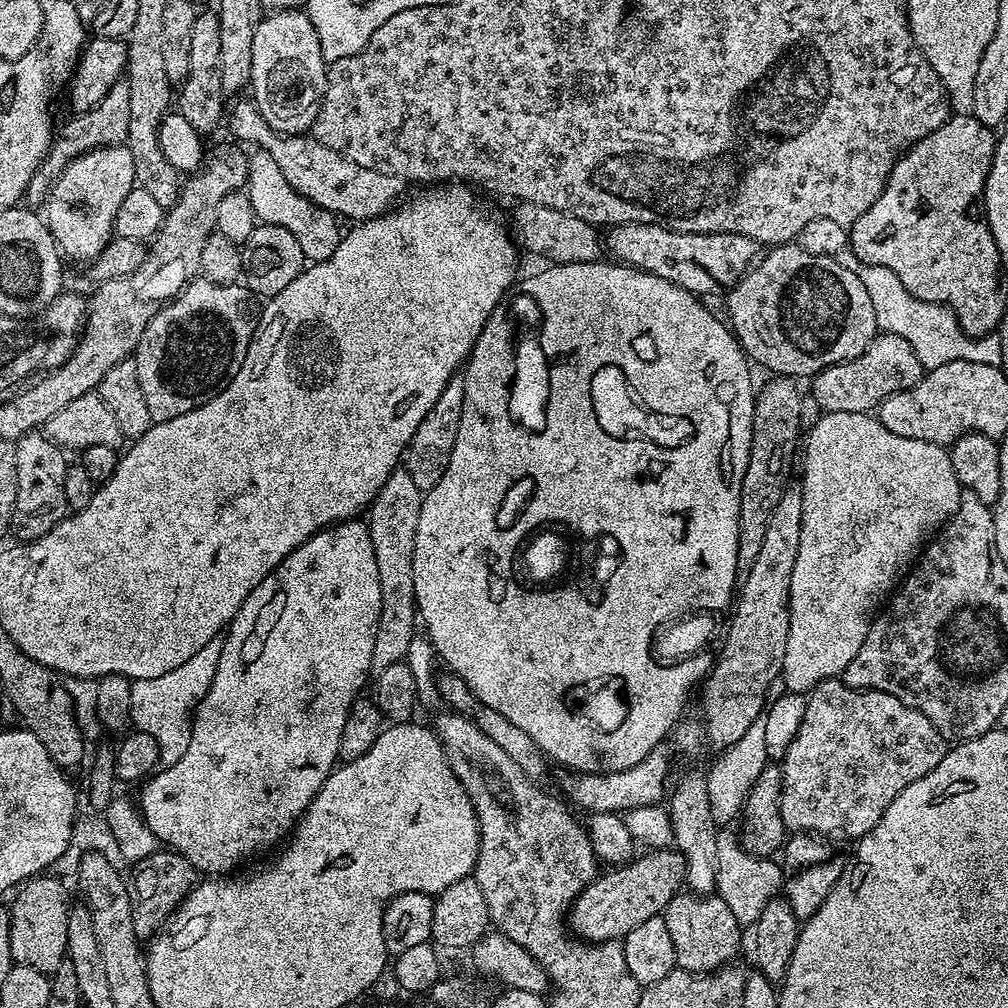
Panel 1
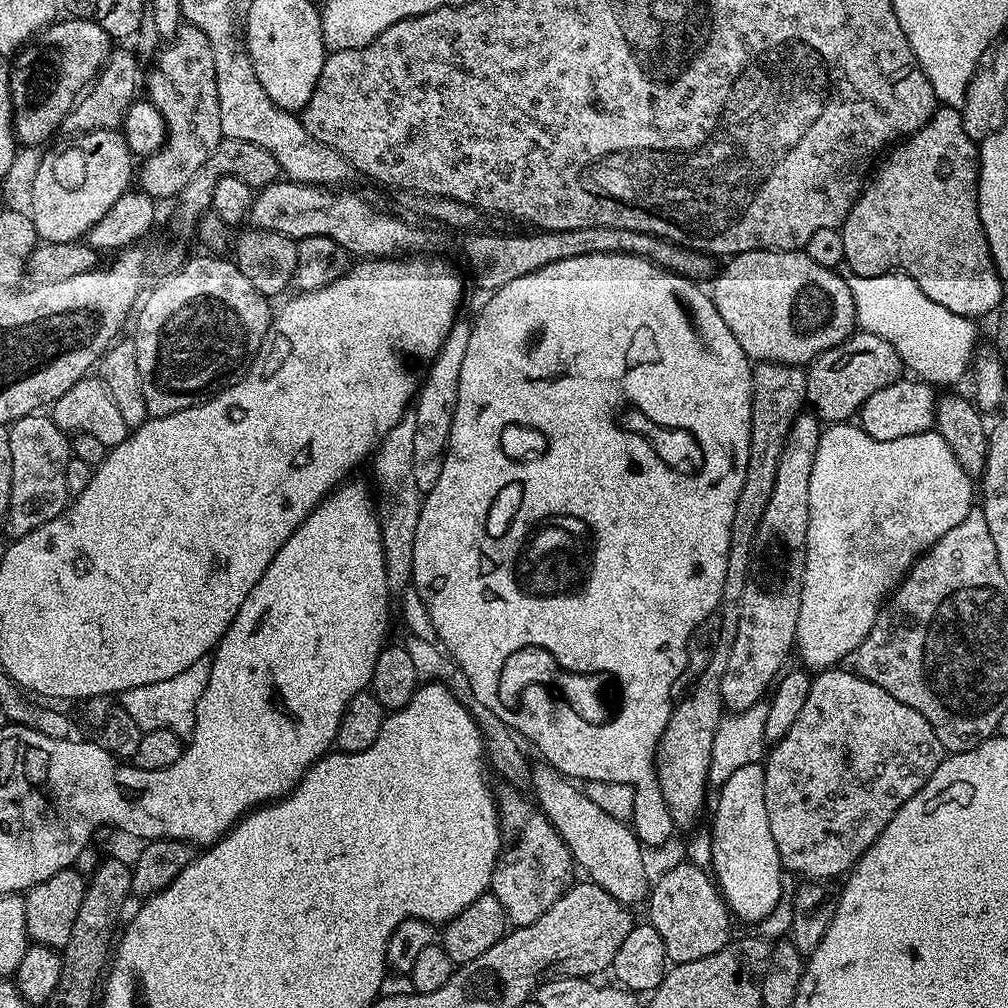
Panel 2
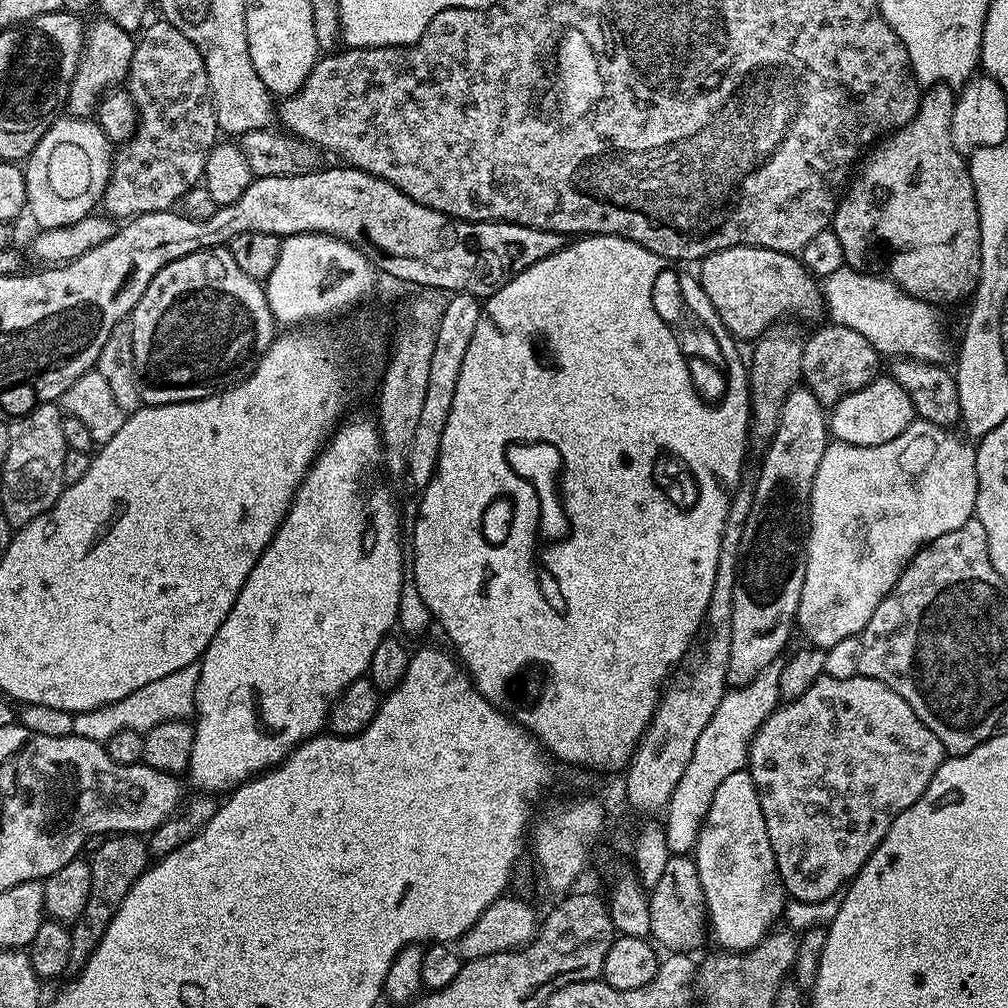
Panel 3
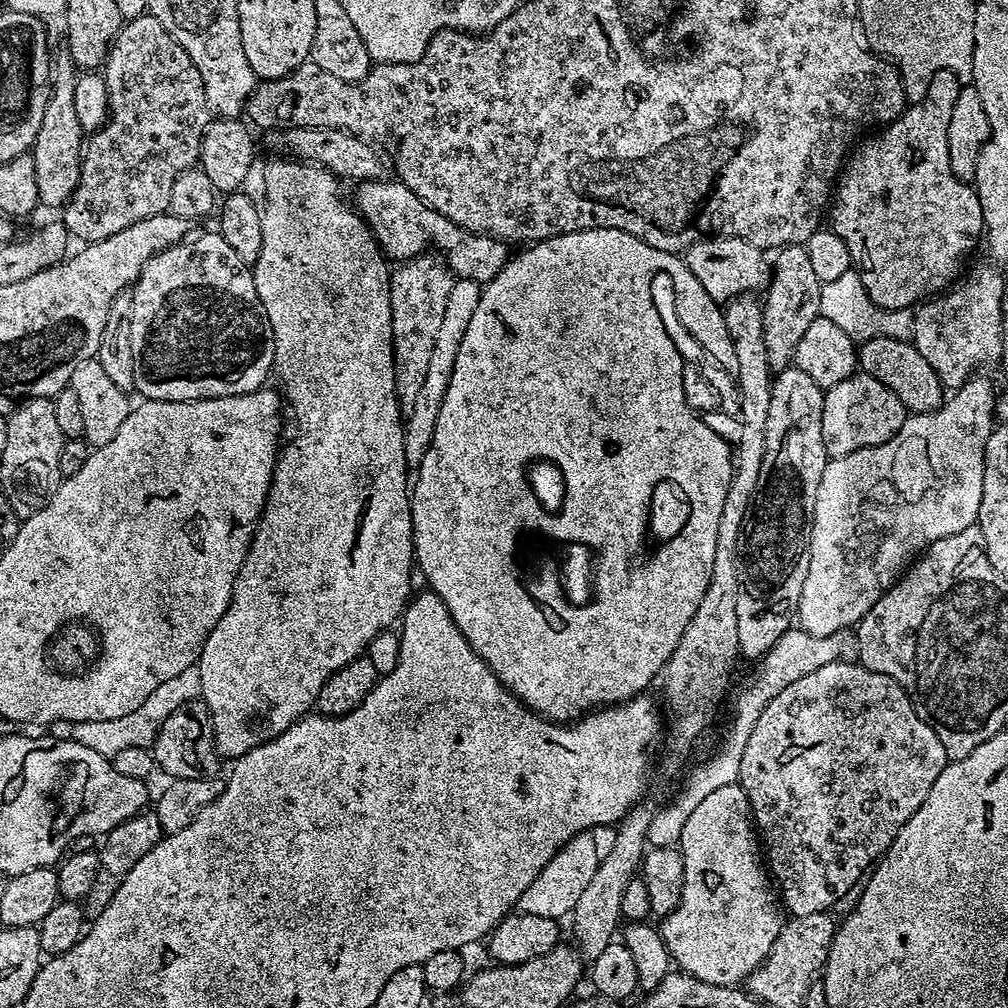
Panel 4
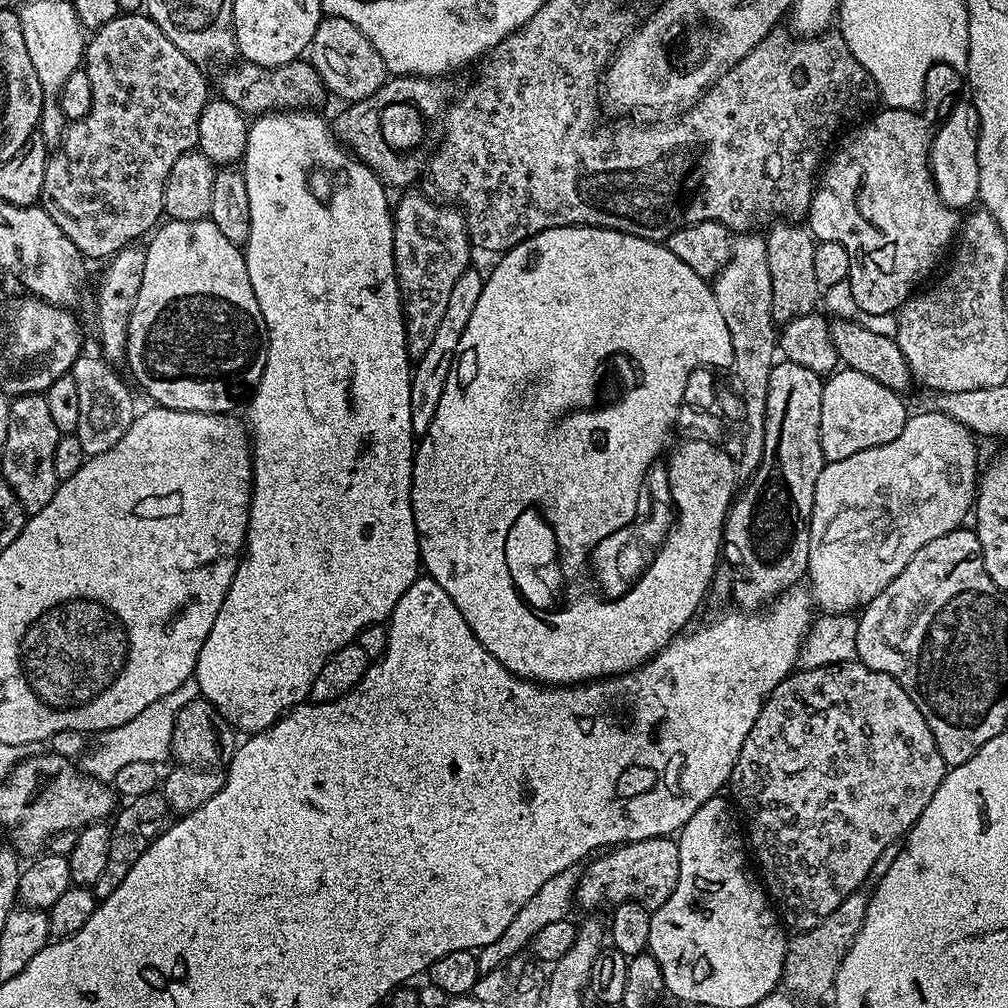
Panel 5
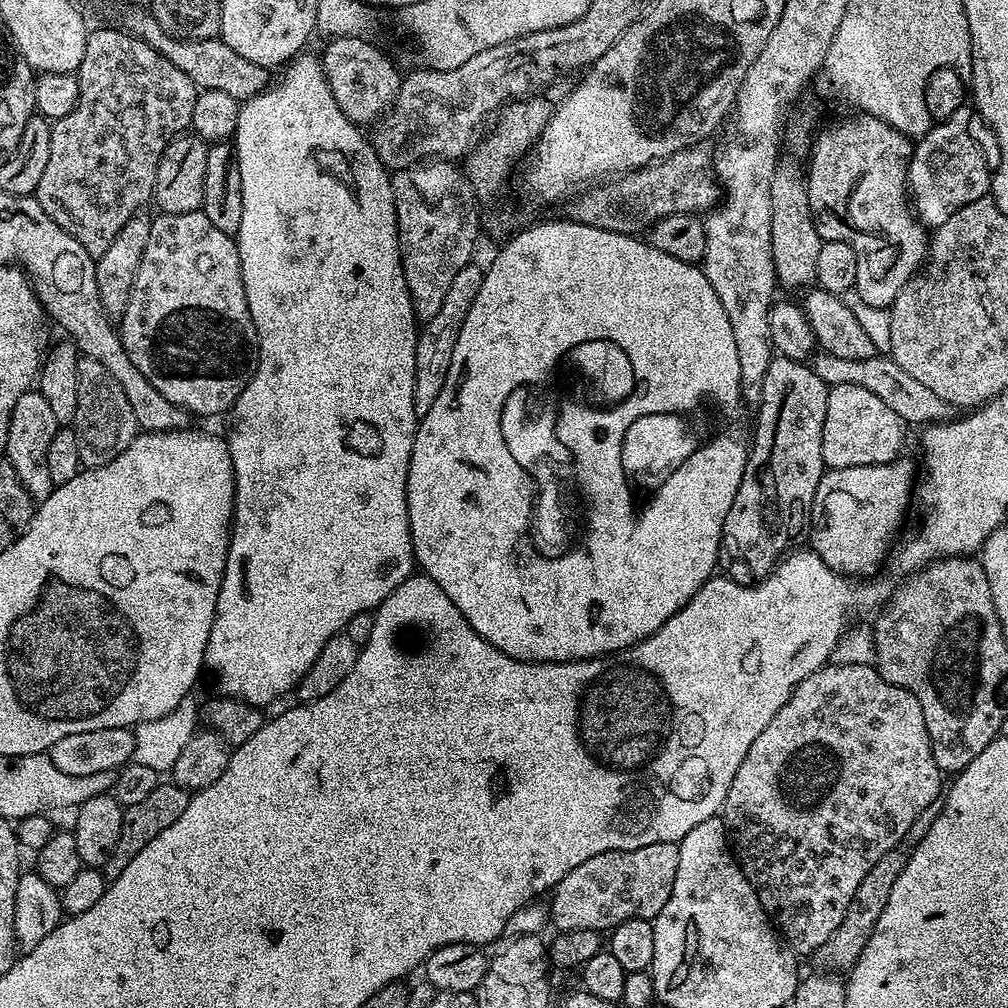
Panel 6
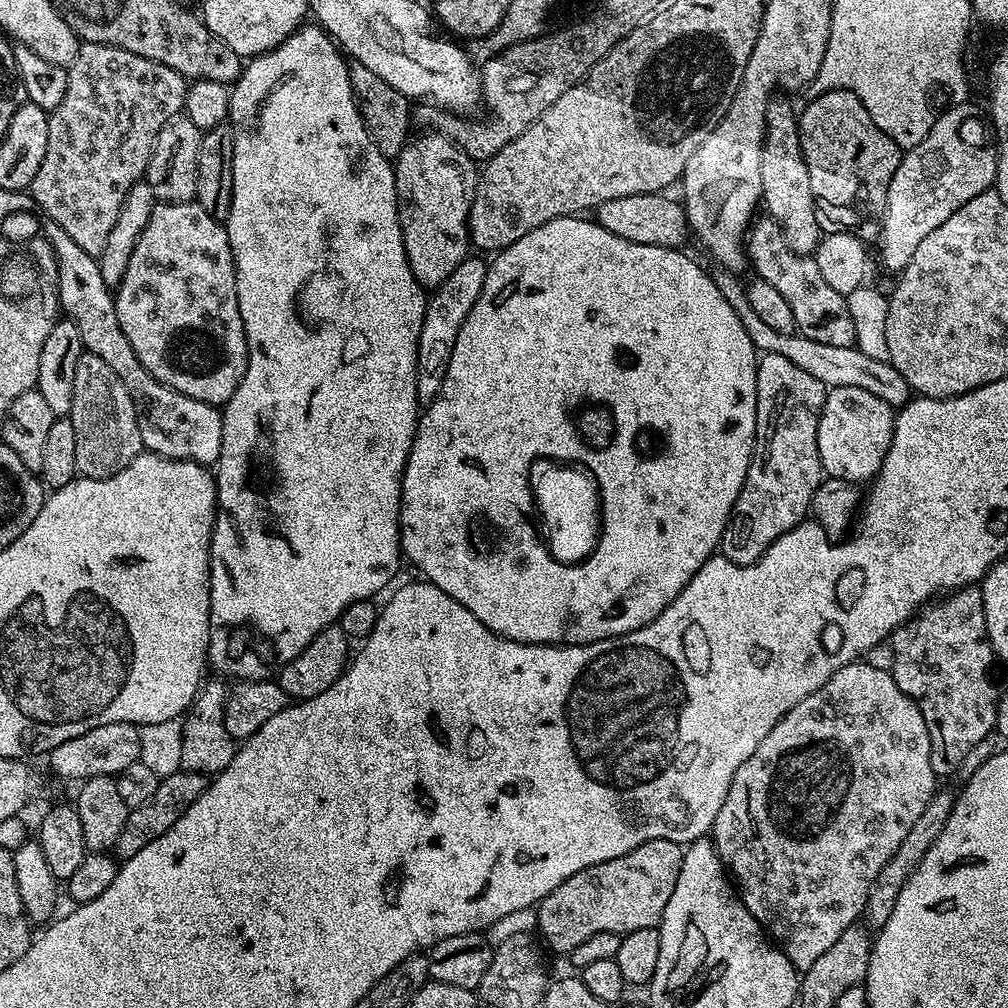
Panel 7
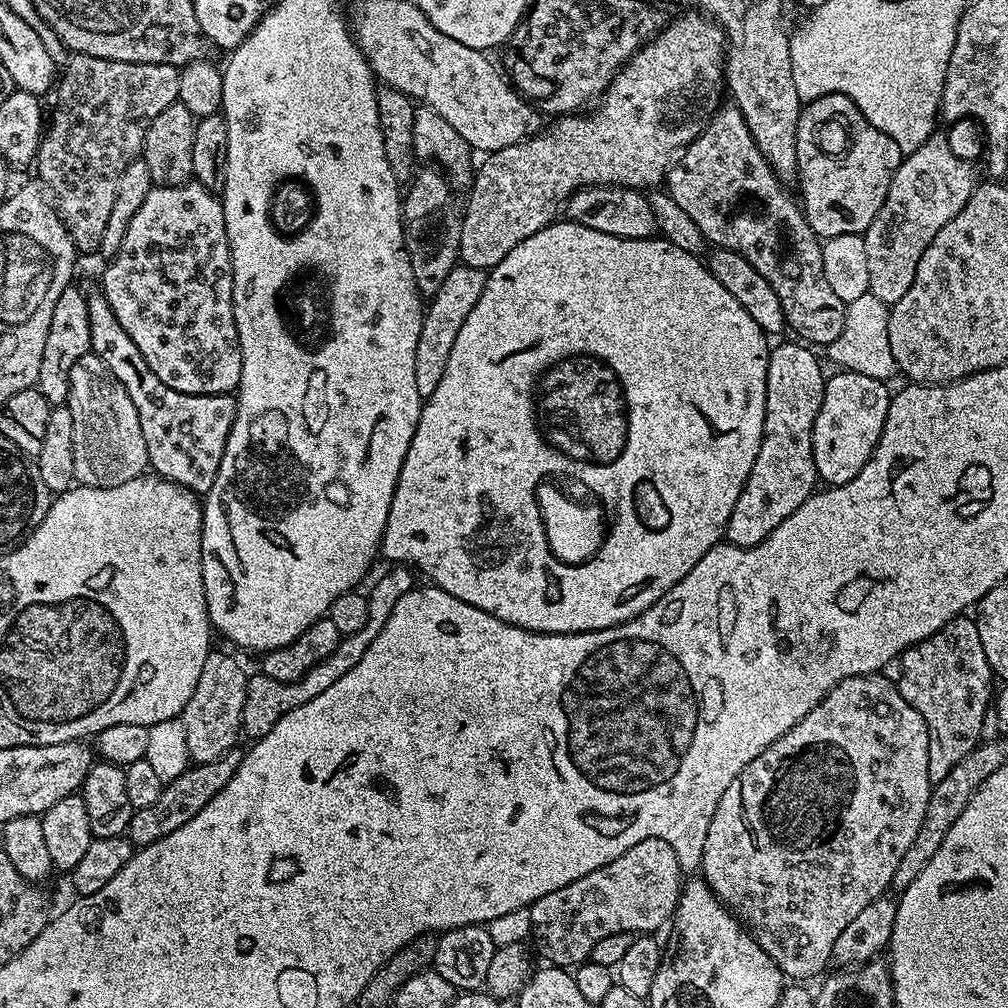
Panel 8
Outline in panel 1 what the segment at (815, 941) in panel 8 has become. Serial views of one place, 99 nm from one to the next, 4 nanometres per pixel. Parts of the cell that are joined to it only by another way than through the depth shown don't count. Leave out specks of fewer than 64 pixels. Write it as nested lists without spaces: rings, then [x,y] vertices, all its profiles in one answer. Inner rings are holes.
[[[840,678],[823,680],[806,697],[802,724],[782,759],[780,817],[789,833],[819,834],[824,838],[849,836],[849,841],[855,842],[878,826],[882,814],[886,814],[886,806],[890,806],[910,782],[918,782],[918,778],[930,774],[930,770],[942,762],[950,747],[949,741],[938,734],[926,714],[906,706],[906,702],[898,702],[898,698],[885,692],[851,688]]]

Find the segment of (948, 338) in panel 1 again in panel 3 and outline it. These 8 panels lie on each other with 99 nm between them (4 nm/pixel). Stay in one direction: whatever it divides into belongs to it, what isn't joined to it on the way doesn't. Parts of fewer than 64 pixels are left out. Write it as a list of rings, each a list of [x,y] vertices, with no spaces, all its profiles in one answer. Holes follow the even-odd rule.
[[[847,266],[823,277],[824,307],[831,323],[858,330],[881,357],[925,360],[931,364],[944,364],[948,356],[948,336],[944,324],[933,305],[902,291],[893,280],[868,270]]]

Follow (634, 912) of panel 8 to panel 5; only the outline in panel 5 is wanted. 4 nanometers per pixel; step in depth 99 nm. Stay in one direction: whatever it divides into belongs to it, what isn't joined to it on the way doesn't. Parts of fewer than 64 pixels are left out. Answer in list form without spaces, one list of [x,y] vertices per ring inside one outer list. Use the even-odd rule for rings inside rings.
[[[659,836],[622,844],[589,859],[580,874],[575,903],[584,908],[596,908],[603,900],[608,906],[628,901],[643,904],[649,910],[662,906],[678,886],[679,849],[672,836]]]

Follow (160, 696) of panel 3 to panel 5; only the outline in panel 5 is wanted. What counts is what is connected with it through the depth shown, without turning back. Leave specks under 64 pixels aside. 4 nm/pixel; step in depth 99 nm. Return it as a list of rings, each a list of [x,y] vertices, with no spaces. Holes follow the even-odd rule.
[[[195,678],[191,680],[187,680],[186,682],[182,682],[182,686],[178,686],[178,690],[173,690],[171,694],[166,694],[166,698],[158,698],[158,702],[154,702],[150,706],[146,706],[146,710],[142,710],[142,714],[138,714],[138,718],[130,718],[130,722],[122,722],[122,726],[118,726],[117,728],[111,728],[109,732],[103,733],[100,745],[97,746],[96,749],[93,750],[92,753],[89,751],[87,755],[83,757],[84,764],[82,763],[82,768],[87,775],[94,776],[98,780],[102,780],[105,782],[115,781],[116,775],[118,774],[118,770],[122,770],[122,766],[127,766],[130,762],[150,762],[151,764],[160,766],[163,765],[163,760],[166,761],[171,757],[172,754],[172,739],[174,738],[174,724],[176,719],[178,718],[178,712],[182,710],[182,706],[186,706],[186,702],[190,702],[191,700],[197,699],[200,696],[200,687],[198,686],[198,682]]]

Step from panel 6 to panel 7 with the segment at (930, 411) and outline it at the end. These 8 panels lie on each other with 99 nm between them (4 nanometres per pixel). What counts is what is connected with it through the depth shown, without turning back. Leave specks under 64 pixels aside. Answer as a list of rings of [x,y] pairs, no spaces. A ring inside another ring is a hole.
[[[715,263],[712,268],[708,272],[711,280],[722,292],[722,298],[725,298],[726,302],[735,308],[739,321],[742,322],[742,326],[746,327],[746,332],[750,335],[750,340],[759,353],[779,354],[789,359],[790,362],[794,363],[794,366],[799,366],[806,371],[806,374],[813,375],[827,389],[838,386],[853,386],[860,390],[869,391],[870,394],[877,395],[878,398],[896,410],[905,406],[912,398],[909,384],[902,378],[902,374],[898,372],[896,367],[885,360],[867,357],[855,345],[850,347],[823,345],[822,342],[816,342],[797,333],[778,334],[776,330],[762,322],[762,318],[759,318],[754,308],[750,306],[747,289],[743,282],[741,284],[739,281],[739,275],[729,268],[722,267],[721,264]]]

